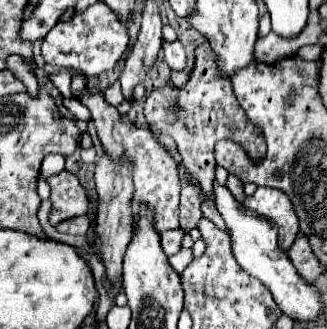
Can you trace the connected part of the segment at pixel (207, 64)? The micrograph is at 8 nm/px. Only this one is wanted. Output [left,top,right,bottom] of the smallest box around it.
[145,43,265,195]

